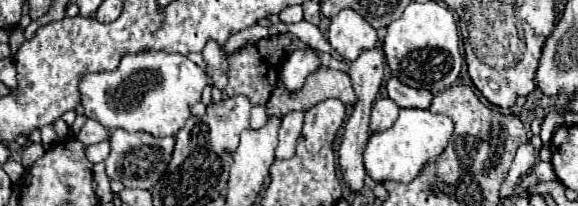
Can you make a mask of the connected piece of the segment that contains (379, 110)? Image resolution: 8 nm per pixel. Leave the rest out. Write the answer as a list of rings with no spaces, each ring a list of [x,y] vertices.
[[[380,98],[372,104],[372,118],[370,118],[370,130],[386,130],[392,126],[398,118],[400,108],[390,98]]]

